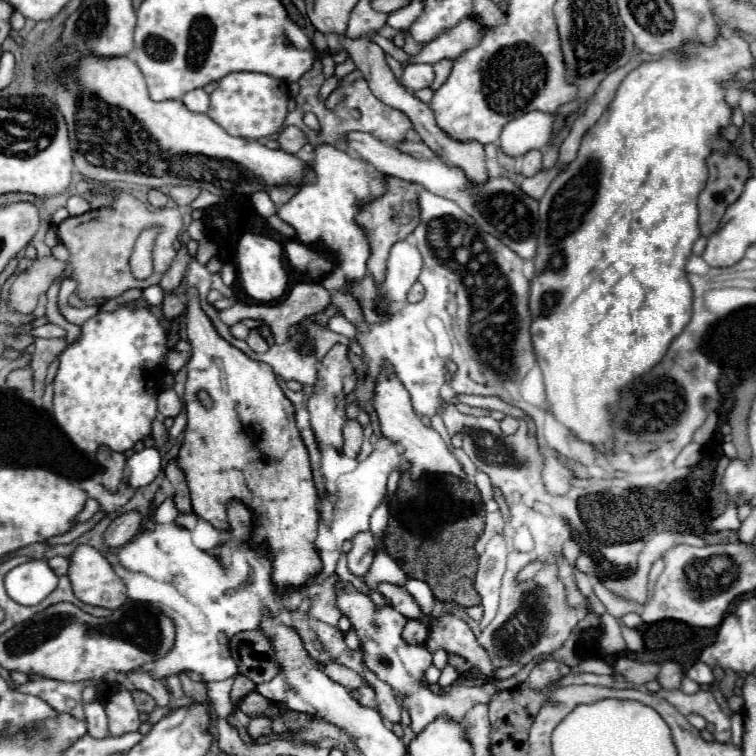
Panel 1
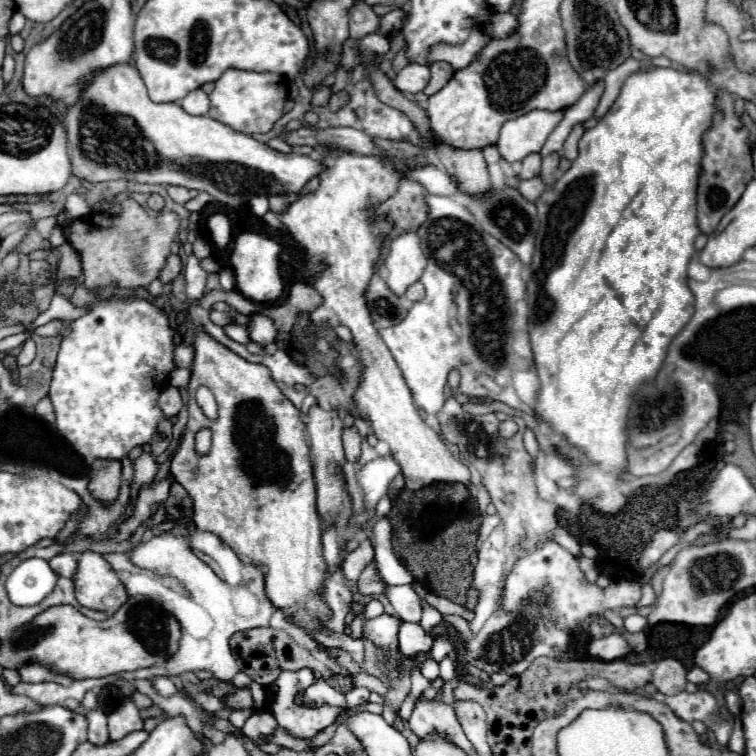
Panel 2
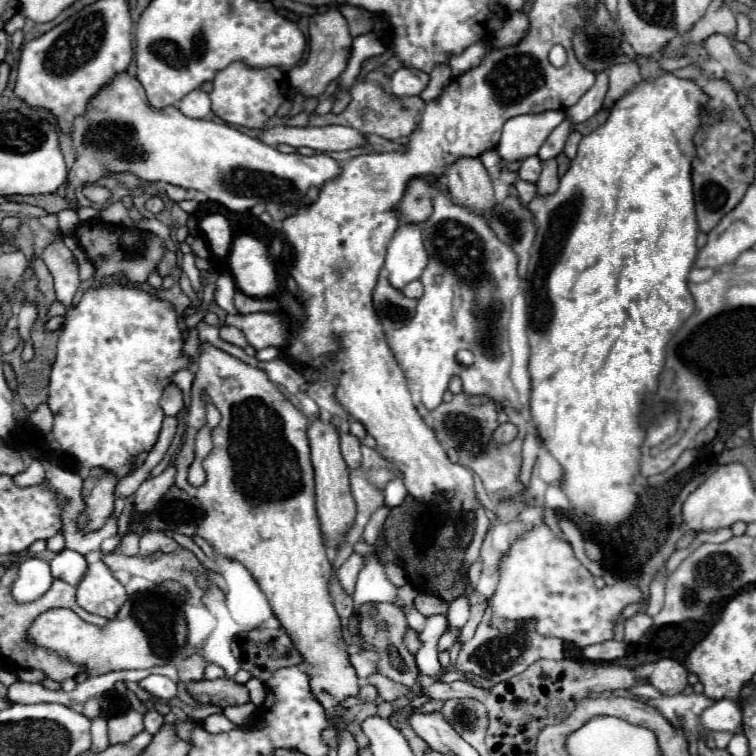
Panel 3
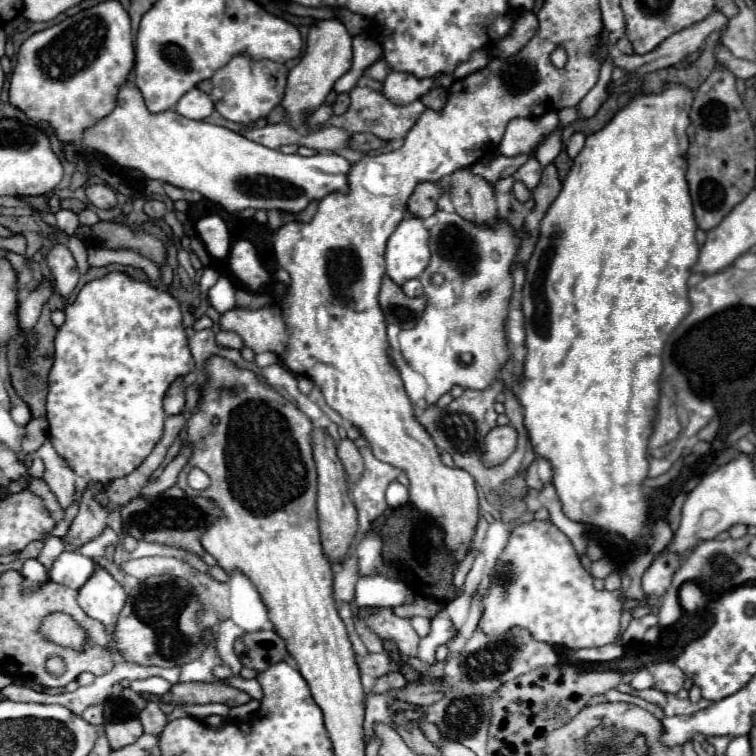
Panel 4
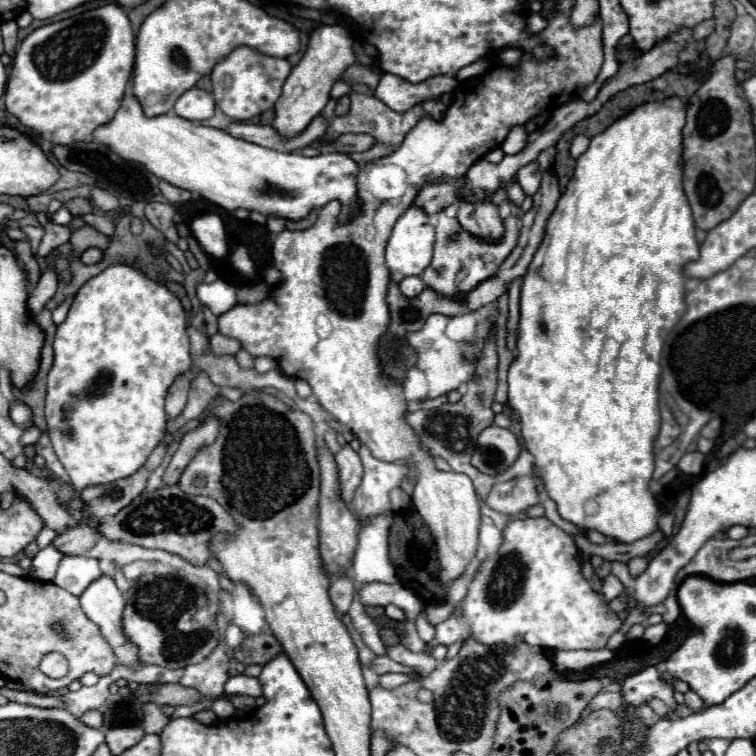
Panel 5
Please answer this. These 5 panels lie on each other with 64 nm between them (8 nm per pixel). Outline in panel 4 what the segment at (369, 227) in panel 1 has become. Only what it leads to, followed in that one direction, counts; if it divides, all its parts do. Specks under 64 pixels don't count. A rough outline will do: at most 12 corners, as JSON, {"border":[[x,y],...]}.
{"border":[[418,184],[408,200],[414,216],[428,218],[438,210],[444,188]]}

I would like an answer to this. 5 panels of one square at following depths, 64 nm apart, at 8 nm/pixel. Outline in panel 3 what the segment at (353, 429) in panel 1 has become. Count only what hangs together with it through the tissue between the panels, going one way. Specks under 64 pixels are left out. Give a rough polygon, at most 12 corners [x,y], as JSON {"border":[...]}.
{"border":[[340,434],[342,458],[350,470],[362,466],[360,440]]}

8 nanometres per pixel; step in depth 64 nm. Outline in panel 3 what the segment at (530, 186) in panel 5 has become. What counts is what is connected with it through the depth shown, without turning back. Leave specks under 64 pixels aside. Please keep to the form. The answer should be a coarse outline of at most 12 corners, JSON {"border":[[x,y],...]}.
{"border":[[538,156],[522,162],[518,178],[526,182],[538,182],[542,162]]}

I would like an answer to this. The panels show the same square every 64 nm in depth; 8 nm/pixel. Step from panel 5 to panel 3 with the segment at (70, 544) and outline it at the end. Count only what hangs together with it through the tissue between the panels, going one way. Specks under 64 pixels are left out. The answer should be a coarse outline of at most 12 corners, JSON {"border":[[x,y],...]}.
{"border":[[110,472],[88,476],[82,488],[84,512],[78,528],[96,532],[114,510]]}

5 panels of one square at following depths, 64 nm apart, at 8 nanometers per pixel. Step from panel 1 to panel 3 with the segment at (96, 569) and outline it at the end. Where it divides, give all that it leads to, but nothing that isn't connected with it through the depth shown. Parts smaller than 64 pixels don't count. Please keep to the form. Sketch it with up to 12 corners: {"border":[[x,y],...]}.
{"border":[[102,560],[88,564],[78,604],[112,620],[126,602],[124,586]]}

